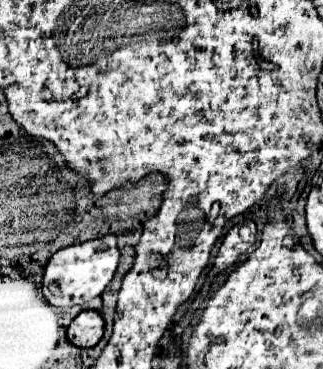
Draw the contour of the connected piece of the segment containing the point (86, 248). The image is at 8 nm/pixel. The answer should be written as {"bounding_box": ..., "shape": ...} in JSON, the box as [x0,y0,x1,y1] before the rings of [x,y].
{"bounding_box":[41,234,119,306],"shape":[[[113,234],[97,240],[65,246],[57,250],[45,266],[43,286],[41,286],[43,296],[53,306],[85,304],[97,298],[105,290],[105,286],[111,282],[117,270],[117,264],[119,264],[119,250],[117,250],[117,238]]]}

